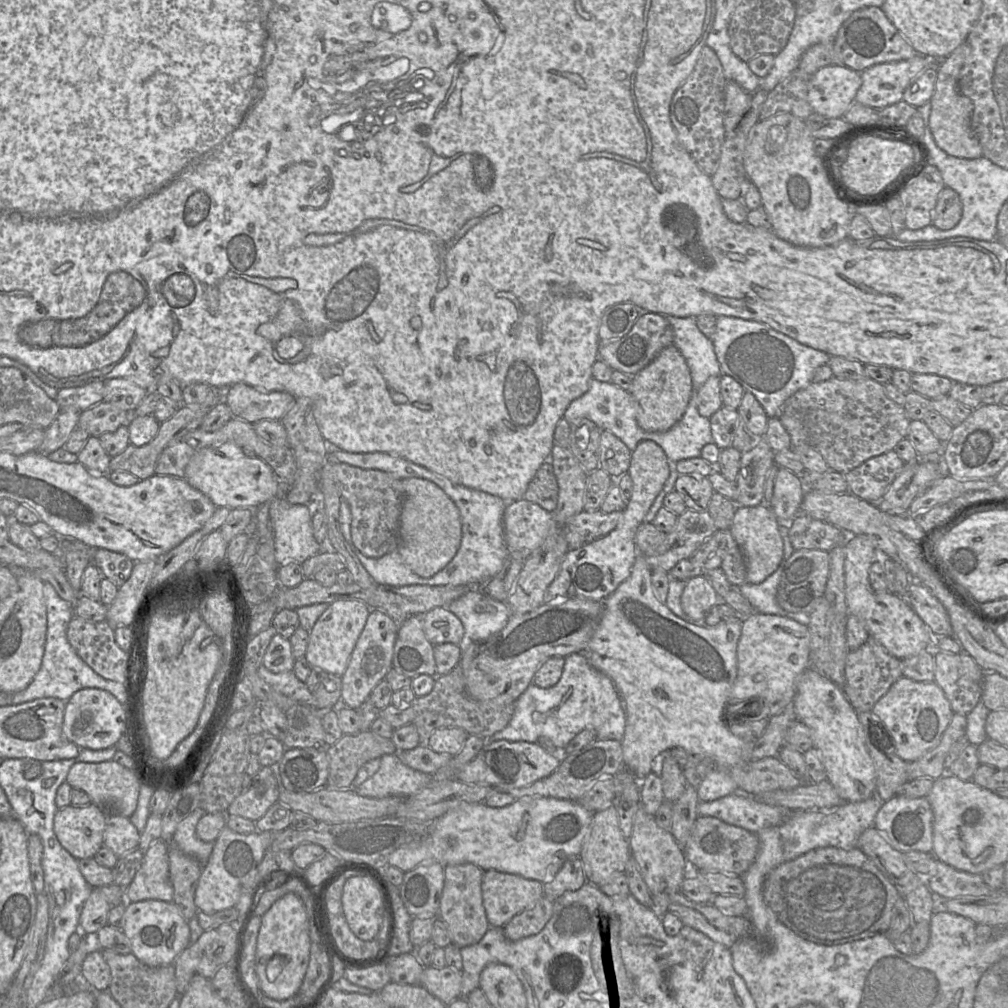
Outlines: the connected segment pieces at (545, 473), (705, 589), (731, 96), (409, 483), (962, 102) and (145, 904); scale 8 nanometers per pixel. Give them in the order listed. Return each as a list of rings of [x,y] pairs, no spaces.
[[[550,460],[542,463],[530,481],[523,499],[553,512],[557,507],[559,487]]]
[[[705,576],[691,577],[681,595],[681,607],[691,623],[704,625],[707,612],[720,601]]]
[[[727,80],[725,85],[724,127],[726,138],[735,135],[744,118],[749,115],[752,92],[745,91],[738,83]]]
[[[418,477],[401,480],[403,503],[397,552],[405,565],[423,578],[441,571],[457,554],[462,540],[461,516],[450,497],[433,482]]]
[[[963,42],[946,57],[937,70],[935,89],[930,99],[929,126],[937,146],[947,154],[958,158],[975,159],[982,156],[982,148],[971,125],[974,105],[958,90],[958,76],[968,54],[968,44]]]
[[[160,900],[126,903],[122,931],[129,941],[131,953],[150,967],[173,965],[190,941],[188,921],[173,902]]]

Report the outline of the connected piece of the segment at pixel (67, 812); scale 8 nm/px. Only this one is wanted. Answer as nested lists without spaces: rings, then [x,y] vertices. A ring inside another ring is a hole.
[[[96,805],[58,809],[54,832],[61,846],[75,859],[93,858],[103,847],[105,813]]]

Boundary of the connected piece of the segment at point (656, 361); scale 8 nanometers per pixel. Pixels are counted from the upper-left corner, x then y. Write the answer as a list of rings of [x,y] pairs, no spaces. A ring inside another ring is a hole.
[[[674,344],[660,351],[645,368],[633,376],[630,394],[636,402],[636,421],[644,431],[665,432],[682,418],[692,395],[692,378],[683,355]]]

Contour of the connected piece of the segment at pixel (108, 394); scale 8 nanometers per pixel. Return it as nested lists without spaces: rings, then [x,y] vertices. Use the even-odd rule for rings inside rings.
[[[112,378],[104,381],[105,391],[102,402],[111,403],[117,408],[133,413],[149,392],[134,381],[126,378]]]

